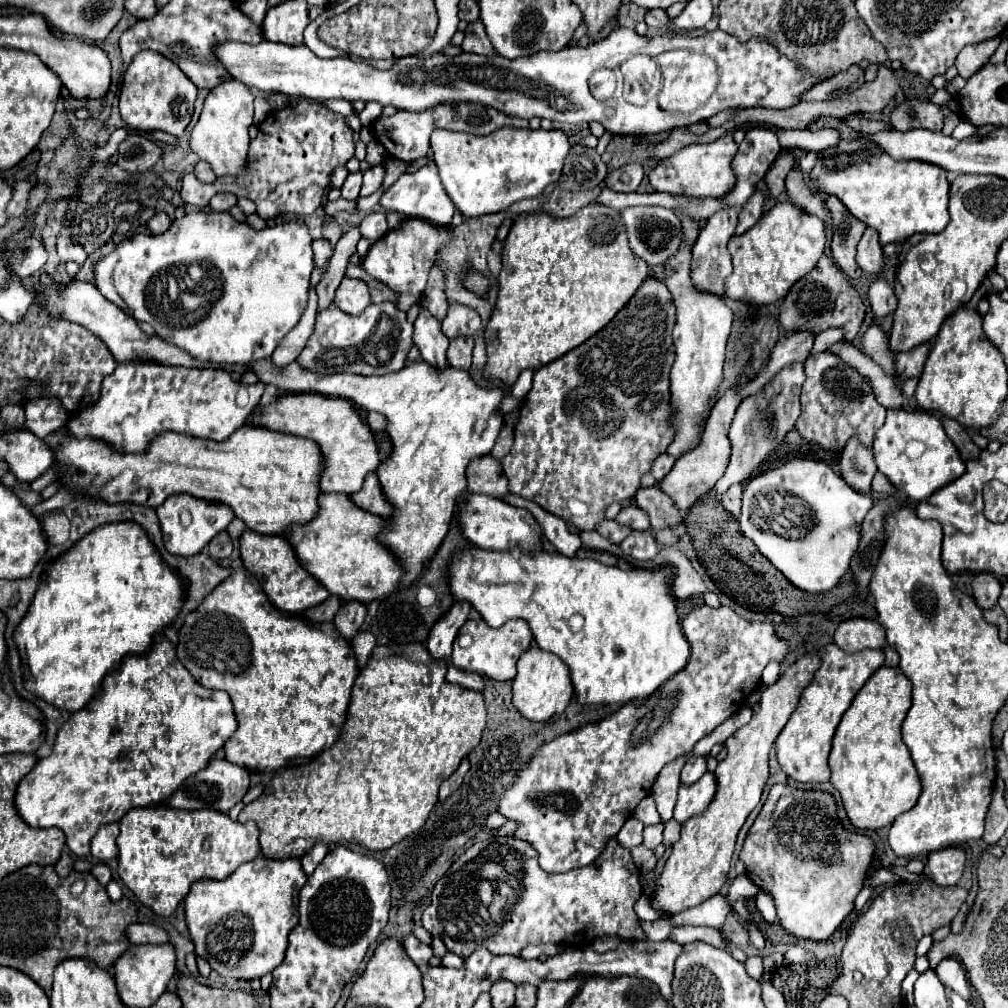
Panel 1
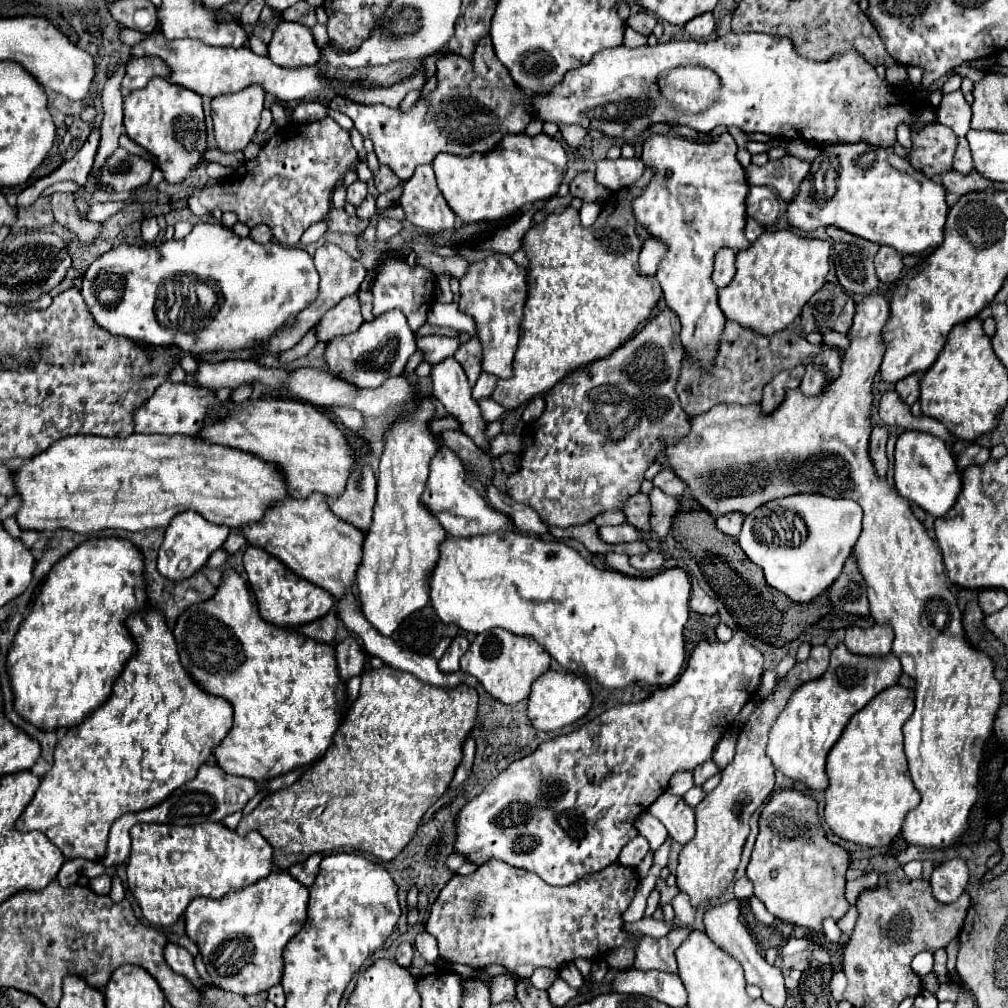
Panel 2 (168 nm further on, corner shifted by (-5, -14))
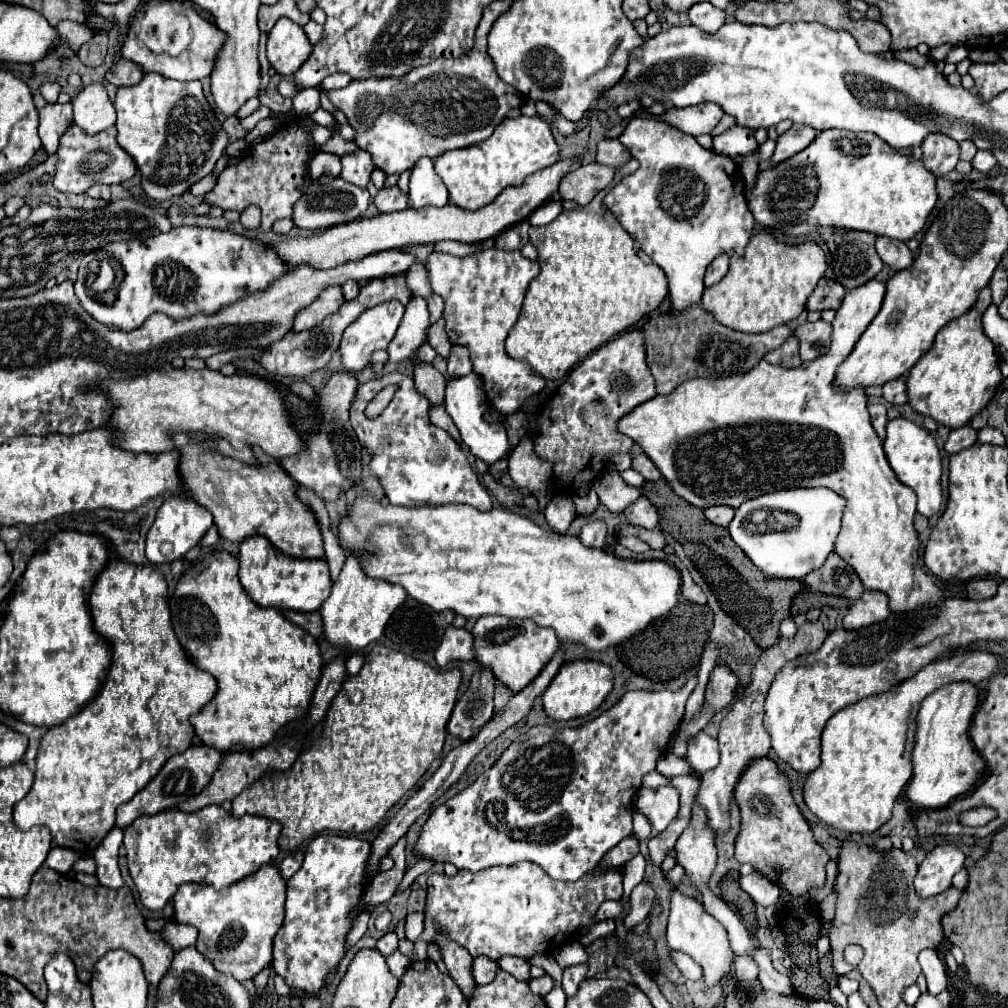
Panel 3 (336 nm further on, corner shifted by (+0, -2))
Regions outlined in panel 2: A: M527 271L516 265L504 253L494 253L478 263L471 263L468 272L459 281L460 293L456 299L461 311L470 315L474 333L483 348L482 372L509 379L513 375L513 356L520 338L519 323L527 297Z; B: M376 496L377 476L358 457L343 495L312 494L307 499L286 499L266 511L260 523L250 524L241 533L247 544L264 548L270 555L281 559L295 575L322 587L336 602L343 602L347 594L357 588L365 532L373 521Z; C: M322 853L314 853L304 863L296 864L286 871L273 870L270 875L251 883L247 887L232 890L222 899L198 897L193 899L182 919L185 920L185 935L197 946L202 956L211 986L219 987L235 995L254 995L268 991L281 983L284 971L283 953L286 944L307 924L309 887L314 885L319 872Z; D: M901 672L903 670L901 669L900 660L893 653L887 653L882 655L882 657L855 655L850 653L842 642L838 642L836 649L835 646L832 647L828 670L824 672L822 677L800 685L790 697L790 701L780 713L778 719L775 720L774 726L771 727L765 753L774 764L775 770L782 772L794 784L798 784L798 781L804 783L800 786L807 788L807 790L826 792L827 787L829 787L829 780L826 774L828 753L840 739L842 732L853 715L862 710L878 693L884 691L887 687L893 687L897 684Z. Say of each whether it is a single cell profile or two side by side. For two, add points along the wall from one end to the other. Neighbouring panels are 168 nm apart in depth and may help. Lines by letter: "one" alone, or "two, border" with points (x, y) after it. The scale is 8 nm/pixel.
A: one
B: two, border (327, 497), (327, 505), (338, 517), (364, 532)
C: two, border (288, 870), (299, 882), (308, 888)
D: one

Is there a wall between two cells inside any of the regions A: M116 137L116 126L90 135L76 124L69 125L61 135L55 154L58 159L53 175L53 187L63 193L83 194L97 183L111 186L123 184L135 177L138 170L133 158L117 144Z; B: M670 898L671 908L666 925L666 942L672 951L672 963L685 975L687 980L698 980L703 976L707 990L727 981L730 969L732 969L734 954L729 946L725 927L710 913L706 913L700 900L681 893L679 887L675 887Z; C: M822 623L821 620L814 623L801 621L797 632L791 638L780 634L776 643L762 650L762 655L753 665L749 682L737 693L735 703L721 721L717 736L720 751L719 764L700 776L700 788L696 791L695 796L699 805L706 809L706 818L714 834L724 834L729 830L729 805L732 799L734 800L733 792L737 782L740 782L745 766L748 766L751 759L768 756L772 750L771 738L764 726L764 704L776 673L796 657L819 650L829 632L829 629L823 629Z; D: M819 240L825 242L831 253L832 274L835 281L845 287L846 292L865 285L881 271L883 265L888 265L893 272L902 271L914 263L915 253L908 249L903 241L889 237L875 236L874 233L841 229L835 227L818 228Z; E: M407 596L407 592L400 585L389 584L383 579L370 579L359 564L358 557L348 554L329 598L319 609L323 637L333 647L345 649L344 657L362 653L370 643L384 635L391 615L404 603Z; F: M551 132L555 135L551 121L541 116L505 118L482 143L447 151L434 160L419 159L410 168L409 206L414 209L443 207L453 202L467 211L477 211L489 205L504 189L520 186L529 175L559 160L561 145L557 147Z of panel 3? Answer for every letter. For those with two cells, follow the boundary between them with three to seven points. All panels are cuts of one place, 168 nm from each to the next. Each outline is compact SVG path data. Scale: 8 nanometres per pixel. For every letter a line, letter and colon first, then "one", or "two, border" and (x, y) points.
A: one
B: two, border (672, 951), (688, 954), (701, 967), (702, 975)
C: one
D: two, border (877, 236), (874, 240), (874, 248), (884, 264)
E: one
F: two, border (434, 160), (434, 171), (446, 186), (450, 201)

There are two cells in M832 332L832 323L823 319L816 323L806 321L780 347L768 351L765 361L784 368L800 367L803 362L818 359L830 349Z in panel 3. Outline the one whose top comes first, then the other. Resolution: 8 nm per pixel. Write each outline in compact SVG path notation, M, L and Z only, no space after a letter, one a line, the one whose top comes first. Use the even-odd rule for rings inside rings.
M823 319L816 323L806 321L794 331L800 342L800 356L804 362L811 362L830 349L833 327Z
M791 334L777 349L768 351L764 358L768 363L784 368L797 368L804 362L800 356L799 339L794 334Z

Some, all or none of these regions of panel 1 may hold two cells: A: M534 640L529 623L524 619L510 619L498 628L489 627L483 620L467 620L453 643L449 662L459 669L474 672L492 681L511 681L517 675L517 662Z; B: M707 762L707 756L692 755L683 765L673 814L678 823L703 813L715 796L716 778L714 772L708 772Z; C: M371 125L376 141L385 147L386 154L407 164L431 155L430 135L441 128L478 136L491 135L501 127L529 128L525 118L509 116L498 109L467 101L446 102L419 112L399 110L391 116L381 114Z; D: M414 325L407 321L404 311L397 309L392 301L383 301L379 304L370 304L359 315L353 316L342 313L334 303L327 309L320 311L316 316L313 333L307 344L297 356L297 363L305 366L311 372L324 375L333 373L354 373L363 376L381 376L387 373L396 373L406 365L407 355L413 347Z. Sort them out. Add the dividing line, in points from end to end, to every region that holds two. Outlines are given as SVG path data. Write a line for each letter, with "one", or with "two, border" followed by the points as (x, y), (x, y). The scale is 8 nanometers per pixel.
A: one
B: two, border (707, 772), (695, 782), (681, 784)
C: one
D: one

